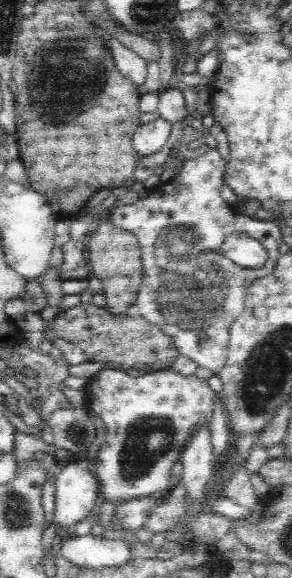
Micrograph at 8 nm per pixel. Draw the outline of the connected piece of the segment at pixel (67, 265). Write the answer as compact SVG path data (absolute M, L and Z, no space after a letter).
M71 238L62 246L64 260L62 260L62 264L58 266L60 279L63 281L88 280L92 277L86 256L84 256L84 251L87 248L86 240L75 241Z

